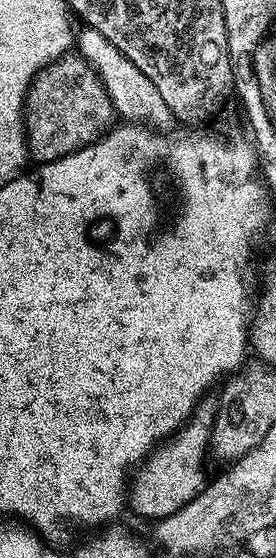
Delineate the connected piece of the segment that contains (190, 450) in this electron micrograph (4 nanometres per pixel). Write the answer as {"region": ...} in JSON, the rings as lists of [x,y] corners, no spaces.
{"region":[[[189,421],[180,427],[171,438],[148,455],[146,461],[135,471],[130,482],[130,489],[126,499],[130,510],[133,510],[140,518],[152,518],[159,520],[178,512],[194,496],[198,496],[206,485],[202,462],[208,449],[208,435],[210,426],[207,421]]]}

